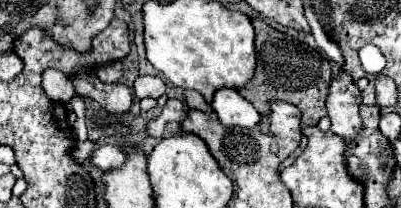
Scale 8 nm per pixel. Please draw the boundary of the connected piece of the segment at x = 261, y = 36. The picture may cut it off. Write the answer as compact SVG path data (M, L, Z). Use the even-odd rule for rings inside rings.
M253 16L251 20L255 26L257 72L255 78L239 90L239 94L261 112L261 120L269 120L271 100L285 100L301 110L303 126L315 126L323 116L327 116L325 98L331 84L329 60L317 48L307 44L313 42L313 36L291 28L275 28L257 16Z

